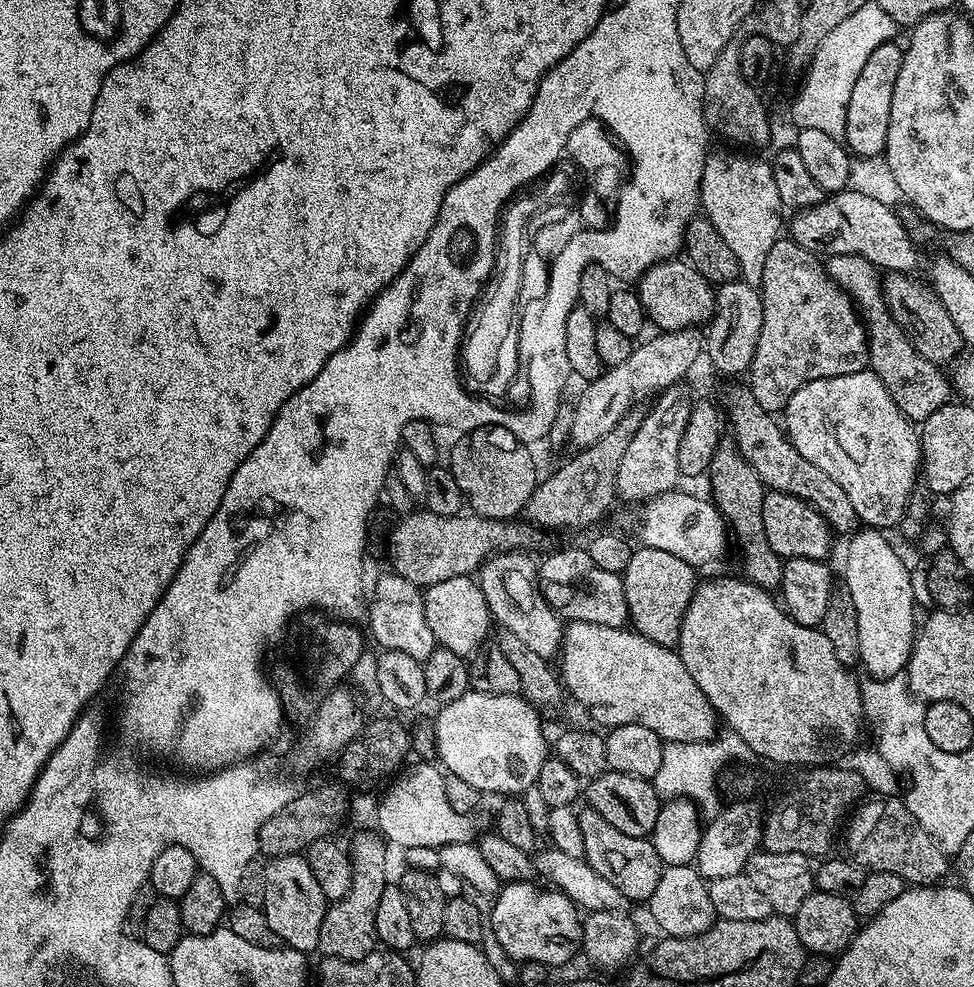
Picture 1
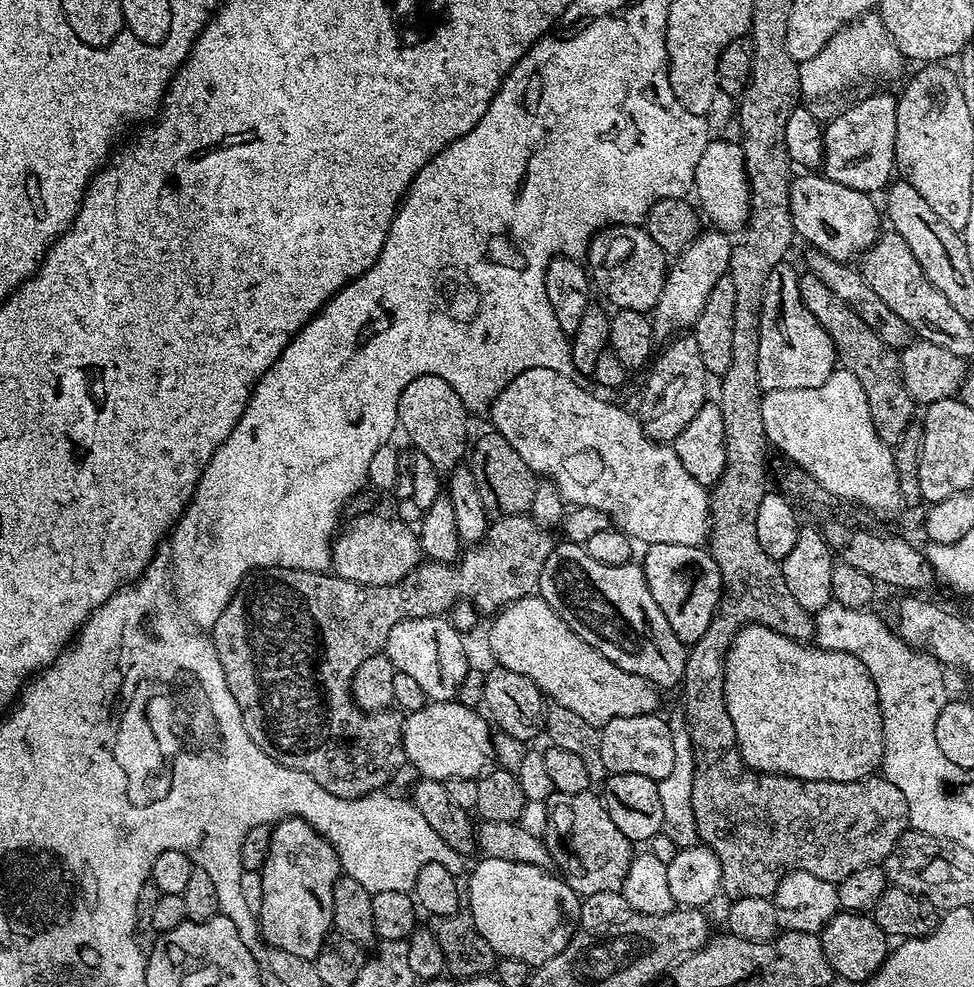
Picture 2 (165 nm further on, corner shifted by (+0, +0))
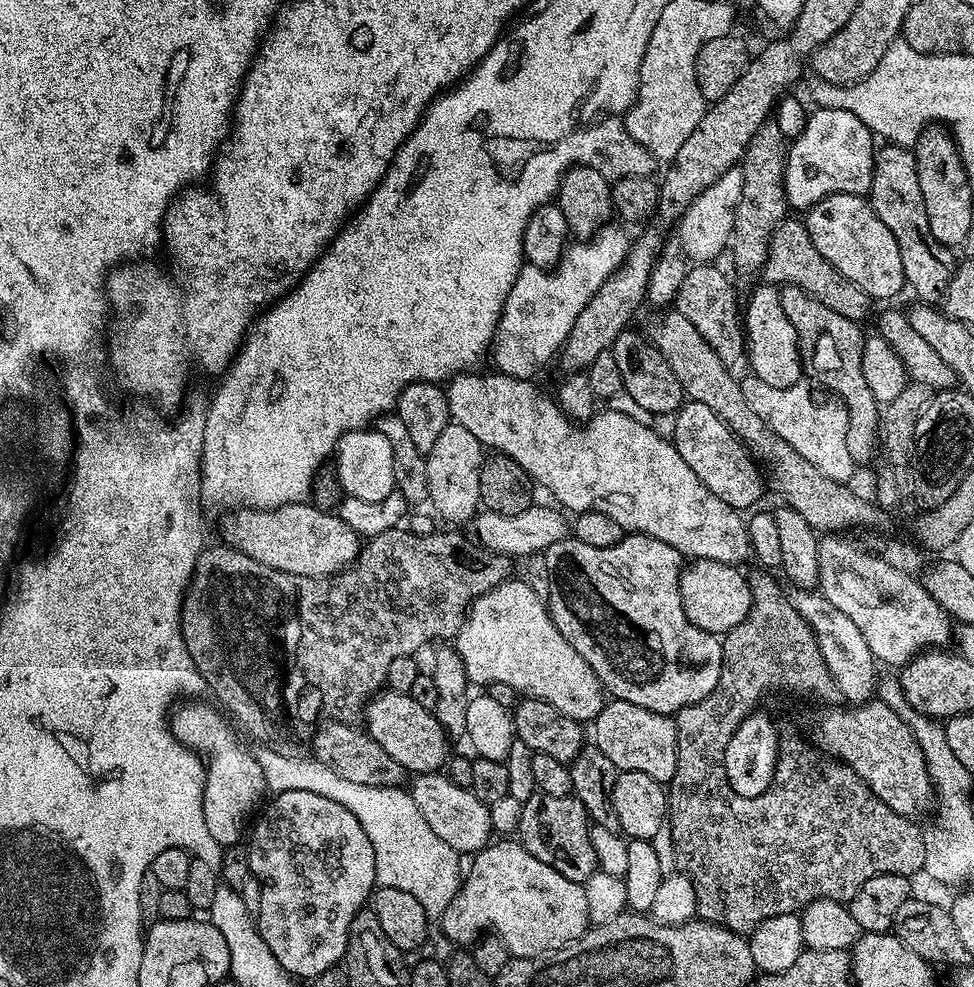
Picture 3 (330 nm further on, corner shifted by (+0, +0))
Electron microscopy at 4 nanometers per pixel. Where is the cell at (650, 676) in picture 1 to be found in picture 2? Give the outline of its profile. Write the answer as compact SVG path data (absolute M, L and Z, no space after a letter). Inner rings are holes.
M529 594L512 601L496 618L488 636L488 644L496 655L495 663L530 678L541 693L552 695L555 703L574 710L578 718L602 726L619 716L650 716L659 709L656 707L661 693L656 685L614 666L610 658L578 638L539 595Z

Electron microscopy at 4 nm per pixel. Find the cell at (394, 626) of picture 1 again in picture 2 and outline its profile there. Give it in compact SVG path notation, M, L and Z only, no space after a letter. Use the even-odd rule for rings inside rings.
M443 615L410 618L392 627L383 651L397 672L410 674L410 678L422 686L429 701L452 702L457 699L460 683L470 669L463 638L462 632L455 628L451 619Z

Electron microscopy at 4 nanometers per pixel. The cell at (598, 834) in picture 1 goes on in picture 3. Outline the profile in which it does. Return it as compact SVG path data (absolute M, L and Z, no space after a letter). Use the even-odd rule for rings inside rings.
M533 794L520 805L520 821L516 827L519 843L524 845L525 852L534 854L538 862L546 862L548 868L558 870L562 878L570 878L572 884L583 885L585 880L590 878L590 874L598 871L596 866L596 855L594 846L590 846L590 821L588 811L582 806L582 802L577 800L575 795L570 796L545 796L543 794Z

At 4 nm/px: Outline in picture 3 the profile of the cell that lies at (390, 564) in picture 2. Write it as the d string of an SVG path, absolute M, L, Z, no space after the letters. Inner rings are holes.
M311 502L283 504L277 508L237 507L228 516L228 529L224 532L223 543L236 551L254 558L254 562L262 562L274 570L289 572L295 576L334 576L343 572L349 564L360 555L361 537L354 529L348 528L346 522L331 512L323 512Z

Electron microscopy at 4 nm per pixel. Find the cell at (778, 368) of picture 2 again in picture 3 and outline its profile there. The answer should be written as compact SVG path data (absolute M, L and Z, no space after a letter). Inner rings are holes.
M760 282L760 285L752 292L752 297L748 300L748 308L746 304L746 311L742 316L742 327L746 333L746 360L747 363L752 363L750 368L751 375L762 378L762 382L766 382L769 386L778 386L779 388L789 388L795 384L801 383L802 380L802 361L800 358L800 347L798 346L798 338L796 337L796 331L794 326L790 326L790 318L786 318L786 310L782 310L782 302L780 301L780 288L775 284L767 282Z

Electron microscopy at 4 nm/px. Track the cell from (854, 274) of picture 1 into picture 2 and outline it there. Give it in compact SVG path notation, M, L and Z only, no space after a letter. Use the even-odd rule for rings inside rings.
M805 271L805 276L803 273L799 277L799 282L802 302L806 310L810 310L814 318L818 318L826 334L830 334L839 363L847 371L852 372L854 378L858 378L858 382L862 382L862 390L866 390L870 418L874 422L874 430L878 430L878 438L882 438L882 442L889 446L896 445L909 425L914 422L912 411L917 411L918 408L904 385L897 349L886 346L886 342L882 342L882 338L878 338L878 334L874 334L874 330L870 330L870 326L866 326L866 322L862 322L862 318L854 314L854 310L846 306L842 298L835 296L830 286L822 283L812 271Z

